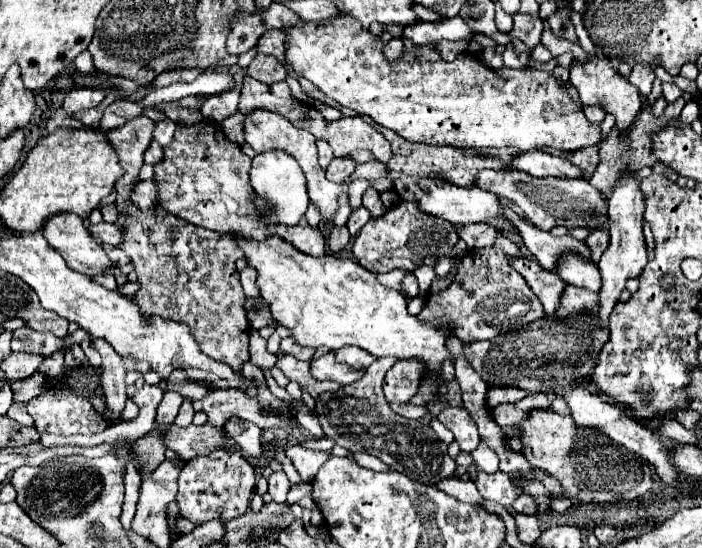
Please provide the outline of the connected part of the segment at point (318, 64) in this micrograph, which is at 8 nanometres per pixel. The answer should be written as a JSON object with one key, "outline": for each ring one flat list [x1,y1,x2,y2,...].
{"outline":[[342,14,328,22,302,22,286,30,286,60,296,72,312,80,328,98,338,104,370,116,376,124,386,126,412,142,448,144,448,146,514,146,518,150,540,150,552,146,558,150,580,150,600,142,600,126,590,124,580,106,558,86,550,72,542,70,492,70,482,60,470,54,460,54,454,62,444,62,434,50,434,44,412,46,404,50,400,60,388,62,382,56,382,40,364,30,358,20]]}

